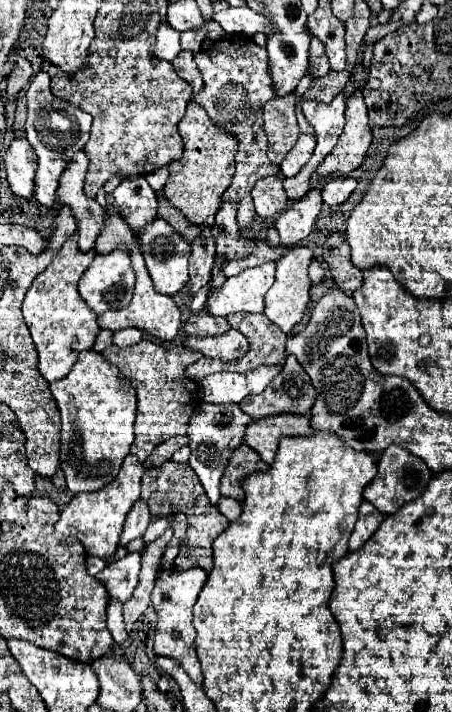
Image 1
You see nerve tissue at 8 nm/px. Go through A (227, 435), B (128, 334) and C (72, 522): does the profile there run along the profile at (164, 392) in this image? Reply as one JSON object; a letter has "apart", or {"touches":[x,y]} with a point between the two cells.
{"A":{"touches":[190,417]},"B":{"touches":[127,346]},"C":{"touches":[136,457]}}

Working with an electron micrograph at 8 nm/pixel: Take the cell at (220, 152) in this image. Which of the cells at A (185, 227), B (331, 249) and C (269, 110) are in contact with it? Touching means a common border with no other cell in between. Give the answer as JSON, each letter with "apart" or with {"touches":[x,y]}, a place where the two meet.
{"A":{"touches":[180,211]},"B":"apart","C":"apart"}

